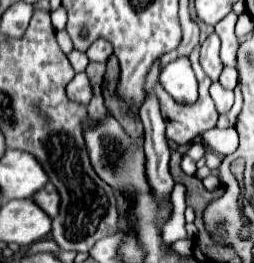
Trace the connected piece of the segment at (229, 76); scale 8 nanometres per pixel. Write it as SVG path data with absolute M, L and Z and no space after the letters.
M227 66L227 68L223 70L223 74L221 74L219 82L221 82L221 86L223 86L223 88L233 90L233 88L235 88L235 84L237 84L237 70L235 70L235 68L231 68L231 66Z

